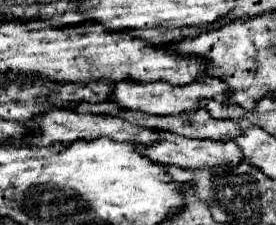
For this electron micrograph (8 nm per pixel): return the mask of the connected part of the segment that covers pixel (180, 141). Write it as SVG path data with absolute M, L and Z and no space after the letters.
M156 130L156 134L158 142L142 146L142 152L160 164L174 164L182 168L214 168L244 160L240 148L232 140L198 140L160 130Z

